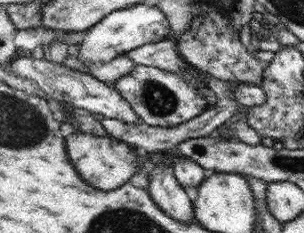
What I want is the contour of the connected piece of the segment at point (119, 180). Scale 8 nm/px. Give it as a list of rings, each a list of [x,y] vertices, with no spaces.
[[[73,132],[65,137],[69,159],[81,177],[96,189],[111,191],[127,183],[138,170],[138,155],[131,144],[121,139]]]

